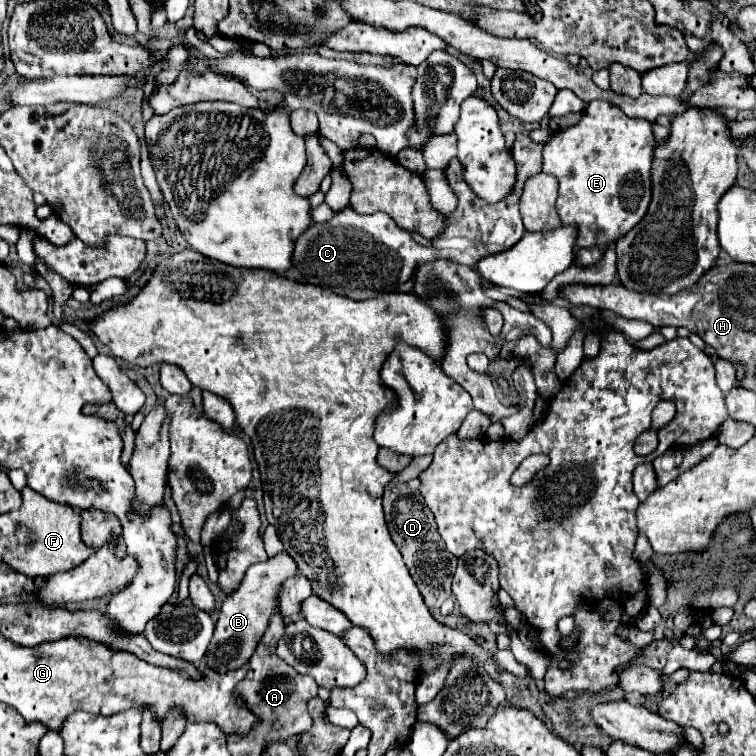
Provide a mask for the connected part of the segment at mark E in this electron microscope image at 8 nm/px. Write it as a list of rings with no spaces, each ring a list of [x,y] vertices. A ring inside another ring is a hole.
[[[592,101],[588,103],[588,107],[584,109],[584,115],[580,119],[580,123],[554,133],[546,143],[544,143],[544,157],[542,157],[542,171],[548,175],[554,175],[558,179],[558,201],[556,201],[556,209],[560,215],[560,221],[564,227],[576,227],[578,235],[576,235],[576,249],[588,249],[588,247],[602,247],[604,251],[616,243],[618,239],[622,239],[632,227],[636,227],[640,223],[640,219],[646,215],[648,205],[652,201],[652,191],[650,191],[650,167],[652,167],[652,157],[654,157],[654,147],[656,141],[652,137],[652,125],[644,119],[630,119],[628,115],[624,115],[616,105],[608,103],[608,101]]]

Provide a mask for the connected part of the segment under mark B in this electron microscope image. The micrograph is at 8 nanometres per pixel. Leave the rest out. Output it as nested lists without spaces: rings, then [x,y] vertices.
[[[278,553],[264,563],[252,565],[246,571],[240,587],[232,595],[226,597],[226,601],[222,603],[222,607],[218,611],[216,635],[212,637],[212,643],[210,643],[208,655],[206,655],[208,667],[212,667],[218,673],[226,673],[226,671],[238,669],[244,663],[248,663],[250,655],[254,653],[258,641],[262,639],[262,635],[270,623],[270,617],[278,611],[280,589],[282,589],[284,581],[290,579],[292,575],[298,575],[298,567],[296,567],[296,563],[292,563],[292,557],[288,553]]]

